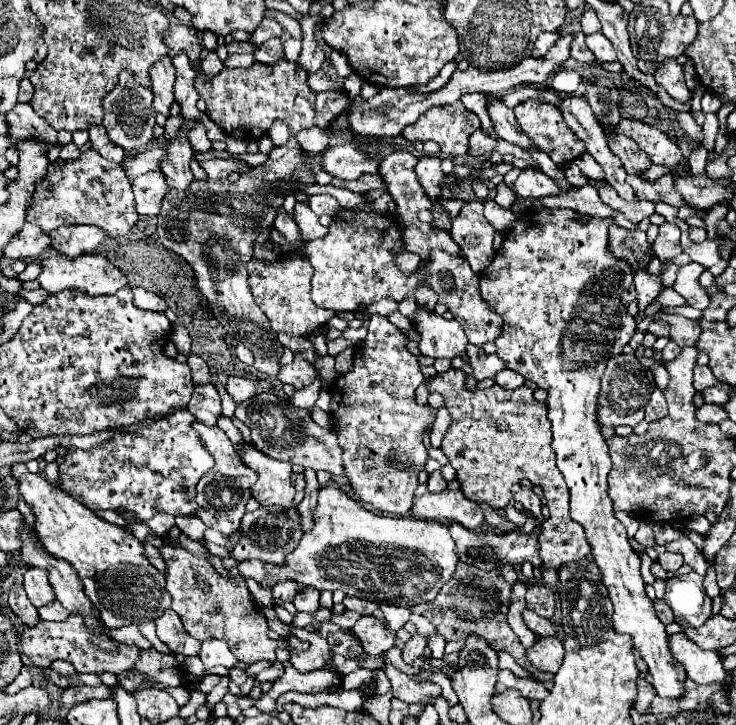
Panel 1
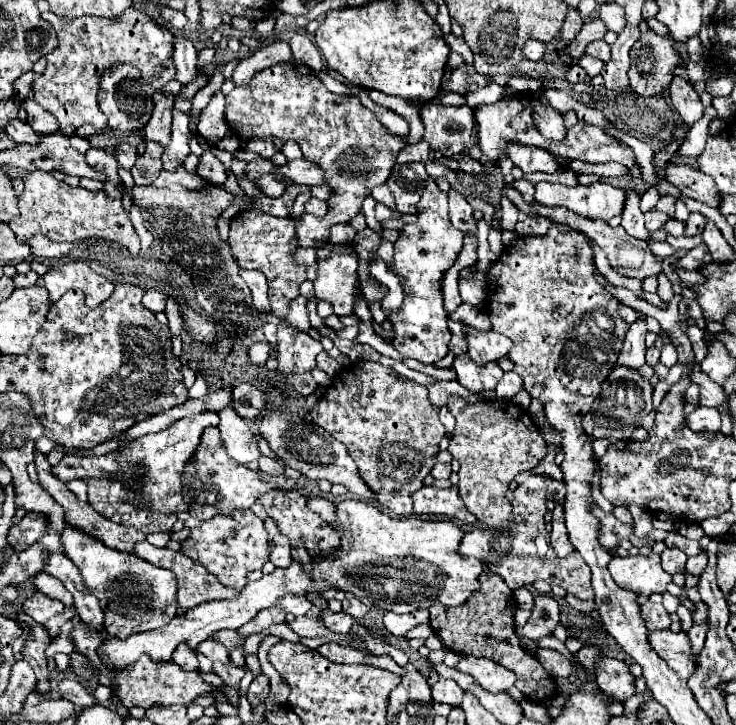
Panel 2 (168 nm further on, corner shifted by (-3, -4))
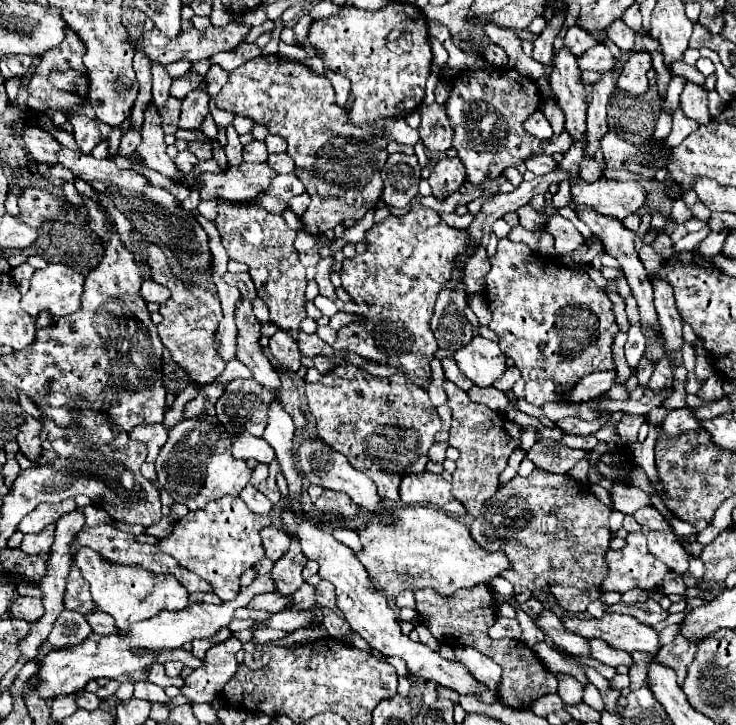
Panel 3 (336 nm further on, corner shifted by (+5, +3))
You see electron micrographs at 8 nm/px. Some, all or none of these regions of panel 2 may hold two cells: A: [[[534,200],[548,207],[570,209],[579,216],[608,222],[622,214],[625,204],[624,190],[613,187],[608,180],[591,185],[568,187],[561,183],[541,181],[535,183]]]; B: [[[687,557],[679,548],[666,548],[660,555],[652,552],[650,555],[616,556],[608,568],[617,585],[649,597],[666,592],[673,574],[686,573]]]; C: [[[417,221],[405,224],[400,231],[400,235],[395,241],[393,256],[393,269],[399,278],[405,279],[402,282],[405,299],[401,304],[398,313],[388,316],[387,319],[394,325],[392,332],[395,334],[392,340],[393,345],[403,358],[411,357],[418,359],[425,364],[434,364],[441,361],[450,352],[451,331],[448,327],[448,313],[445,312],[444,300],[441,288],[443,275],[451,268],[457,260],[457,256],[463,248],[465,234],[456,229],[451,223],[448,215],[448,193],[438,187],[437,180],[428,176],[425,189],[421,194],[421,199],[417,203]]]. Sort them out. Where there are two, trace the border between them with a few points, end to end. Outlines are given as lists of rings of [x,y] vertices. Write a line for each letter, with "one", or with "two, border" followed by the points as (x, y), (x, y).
A: one
B: two, border (660, 555), (660, 565), (671, 576)
C: one

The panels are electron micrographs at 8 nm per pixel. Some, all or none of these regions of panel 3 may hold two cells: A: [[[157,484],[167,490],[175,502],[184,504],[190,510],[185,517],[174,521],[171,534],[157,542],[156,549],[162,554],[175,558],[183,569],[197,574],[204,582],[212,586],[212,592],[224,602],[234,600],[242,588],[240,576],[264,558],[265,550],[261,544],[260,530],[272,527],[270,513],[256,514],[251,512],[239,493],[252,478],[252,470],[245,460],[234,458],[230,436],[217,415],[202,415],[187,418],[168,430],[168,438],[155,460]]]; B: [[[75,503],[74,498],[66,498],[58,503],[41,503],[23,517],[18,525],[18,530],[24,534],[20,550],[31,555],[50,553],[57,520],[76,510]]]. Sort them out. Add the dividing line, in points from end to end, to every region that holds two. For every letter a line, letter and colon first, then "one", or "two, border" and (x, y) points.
A: two, border (238, 496), (222, 495), (209, 501), (199, 509), (190, 511)
B: two, border (55, 523), (50, 522), (38, 532), (24, 534)

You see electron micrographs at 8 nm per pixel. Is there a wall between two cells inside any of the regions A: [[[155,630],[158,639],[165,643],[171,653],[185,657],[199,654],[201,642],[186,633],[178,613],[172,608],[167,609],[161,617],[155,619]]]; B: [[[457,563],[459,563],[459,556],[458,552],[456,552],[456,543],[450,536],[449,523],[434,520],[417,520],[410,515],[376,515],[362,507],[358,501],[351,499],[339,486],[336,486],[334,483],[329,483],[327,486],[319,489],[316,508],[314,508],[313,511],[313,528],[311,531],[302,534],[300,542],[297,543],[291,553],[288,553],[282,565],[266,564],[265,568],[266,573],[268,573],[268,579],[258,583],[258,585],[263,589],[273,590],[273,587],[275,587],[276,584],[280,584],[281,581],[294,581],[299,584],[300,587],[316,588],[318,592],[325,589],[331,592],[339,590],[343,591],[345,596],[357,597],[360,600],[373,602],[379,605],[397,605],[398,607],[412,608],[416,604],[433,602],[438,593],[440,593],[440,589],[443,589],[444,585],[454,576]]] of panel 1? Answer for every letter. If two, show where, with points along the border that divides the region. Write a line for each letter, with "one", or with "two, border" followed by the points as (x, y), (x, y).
A: one
B: one

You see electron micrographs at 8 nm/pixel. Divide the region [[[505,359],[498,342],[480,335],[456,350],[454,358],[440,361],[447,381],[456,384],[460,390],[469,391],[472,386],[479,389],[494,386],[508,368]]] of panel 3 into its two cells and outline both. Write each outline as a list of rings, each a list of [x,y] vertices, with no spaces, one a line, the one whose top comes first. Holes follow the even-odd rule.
[[[481,335],[472,338],[467,346],[454,352],[460,374],[479,389],[494,386],[501,379],[508,368],[505,359],[498,342],[487,340]]]
[[[444,358],[440,361],[447,381],[451,381],[453,384],[456,384],[460,390],[469,391],[473,385],[468,381],[468,379],[463,377],[463,374],[460,374],[459,367],[457,366],[454,358]]]

